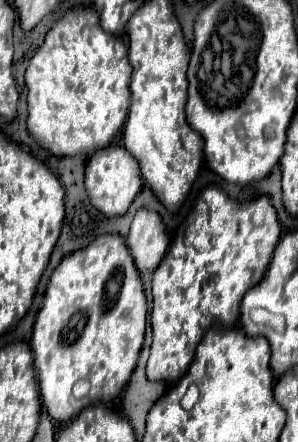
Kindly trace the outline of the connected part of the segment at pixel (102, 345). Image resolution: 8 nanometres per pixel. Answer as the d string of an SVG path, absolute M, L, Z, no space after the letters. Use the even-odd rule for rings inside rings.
M118 234L98 236L84 250L68 254L58 268L52 272L44 306L36 316L32 330L32 352L34 368L40 384L40 396L46 412L56 424L68 424L74 420L88 404L94 402L112 402L118 400L124 392L144 344L146 330L146 296L140 274L134 266L134 260L124 244L124 238ZM76 382L90 382L90 394L86 398L74 396Z

